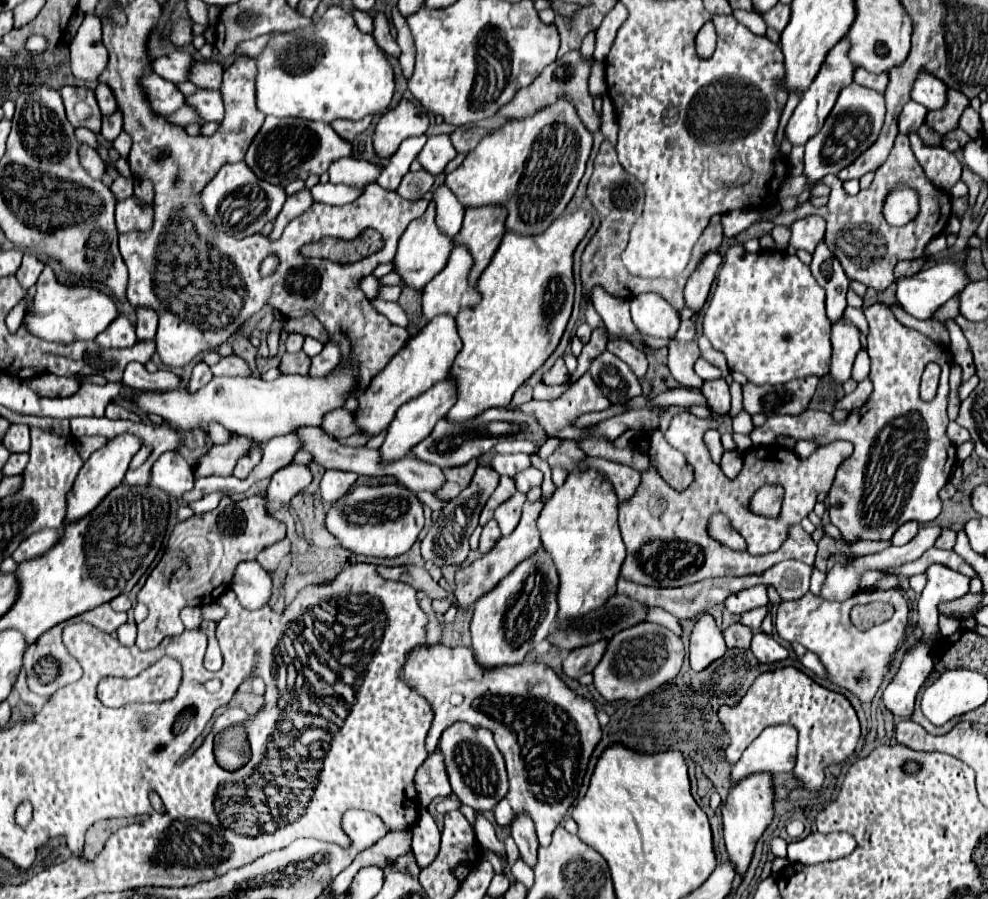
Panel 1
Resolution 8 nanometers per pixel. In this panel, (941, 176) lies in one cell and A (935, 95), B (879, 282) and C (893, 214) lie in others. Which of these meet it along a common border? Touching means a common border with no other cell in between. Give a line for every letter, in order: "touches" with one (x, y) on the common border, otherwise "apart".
A: apart
B: touches (922, 167)
C: apart

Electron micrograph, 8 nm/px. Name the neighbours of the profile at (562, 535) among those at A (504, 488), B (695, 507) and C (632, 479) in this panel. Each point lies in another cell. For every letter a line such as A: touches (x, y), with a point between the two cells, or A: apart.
A: apart
B: touches (621, 537)
C: touches (605, 477)

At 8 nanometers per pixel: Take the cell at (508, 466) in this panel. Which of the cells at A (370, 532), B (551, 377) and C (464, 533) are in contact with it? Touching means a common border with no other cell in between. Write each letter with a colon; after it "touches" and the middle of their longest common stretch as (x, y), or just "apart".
A: apart
B: apart
C: touches (494, 470)

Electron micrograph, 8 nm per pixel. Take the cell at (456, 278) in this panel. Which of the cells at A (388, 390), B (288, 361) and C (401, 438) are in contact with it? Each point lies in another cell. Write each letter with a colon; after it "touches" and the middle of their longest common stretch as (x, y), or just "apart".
A: touches (442, 315)
B: apart
C: apart

